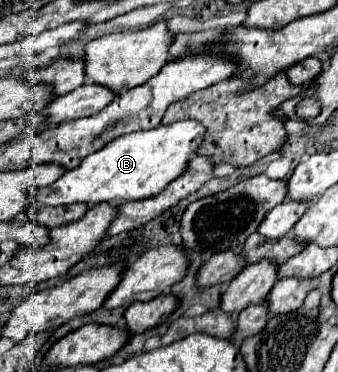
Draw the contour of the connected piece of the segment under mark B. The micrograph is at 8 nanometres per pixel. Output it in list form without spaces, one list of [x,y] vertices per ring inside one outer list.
[[[181,120],[173,124],[161,124],[151,130],[139,130],[115,138],[99,152],[87,156],[77,168],[63,174],[55,184],[47,188],[33,188],[31,198],[45,206],[65,206],[73,202],[117,202],[117,200],[143,200],[165,190],[167,182],[173,182],[187,170],[187,162],[195,156],[195,150],[203,142],[205,126],[195,120]]]

